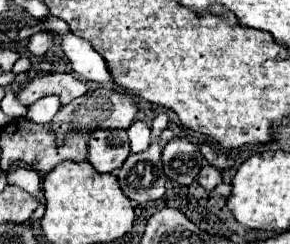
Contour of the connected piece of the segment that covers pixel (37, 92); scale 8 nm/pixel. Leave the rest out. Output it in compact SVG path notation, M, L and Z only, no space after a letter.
M52 72L32 79L30 83L26 83L28 87L24 87L16 97L20 103L24 103L26 107L30 107L30 103L34 103L36 99L44 97L44 95L56 95L60 99L60 105L68 105L72 99L88 93L88 87L84 81L76 79L70 73Z

